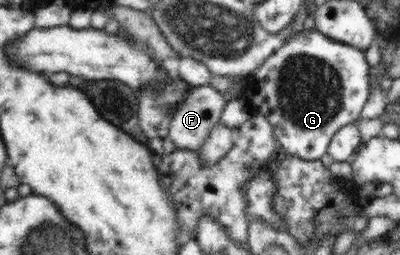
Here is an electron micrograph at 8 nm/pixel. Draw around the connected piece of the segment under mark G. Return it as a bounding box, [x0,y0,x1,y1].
[244,29,371,160]

